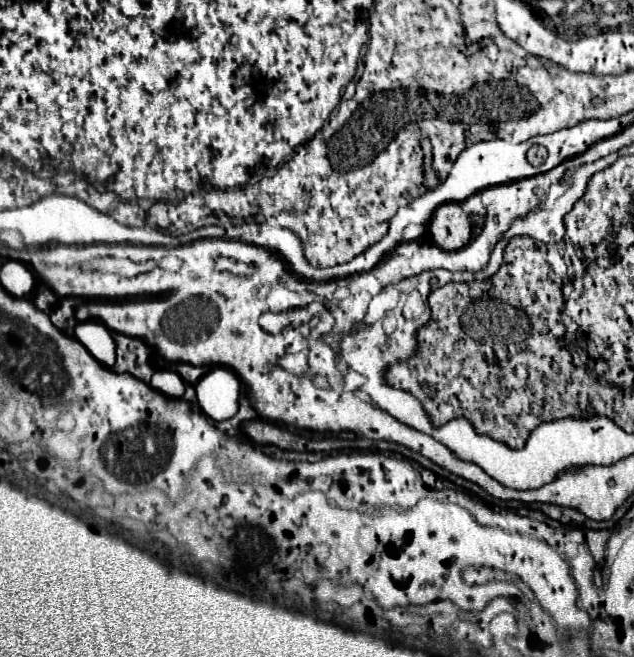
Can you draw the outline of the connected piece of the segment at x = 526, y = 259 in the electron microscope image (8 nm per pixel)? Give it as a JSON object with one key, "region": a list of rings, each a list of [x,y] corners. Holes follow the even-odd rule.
{"region":[[[527,235],[513,237],[503,249],[503,263],[493,277],[471,283],[447,283],[429,293],[429,307],[433,313],[429,323],[417,331],[417,351],[407,361],[395,363],[385,371],[387,385],[415,395],[435,427],[455,419],[461,409],[461,415],[473,423],[477,433],[503,441],[511,449],[521,449],[539,421],[585,417],[585,413],[591,417],[597,415],[599,403],[611,409],[611,399],[599,399],[601,385],[597,385],[597,377],[587,369],[575,367],[571,353],[565,349],[565,341],[571,341],[573,335],[567,335],[565,327],[559,323],[561,293],[559,299],[555,297],[565,277],[565,263],[551,263],[551,245]],[[423,383],[431,387],[431,395],[423,391]]]}

